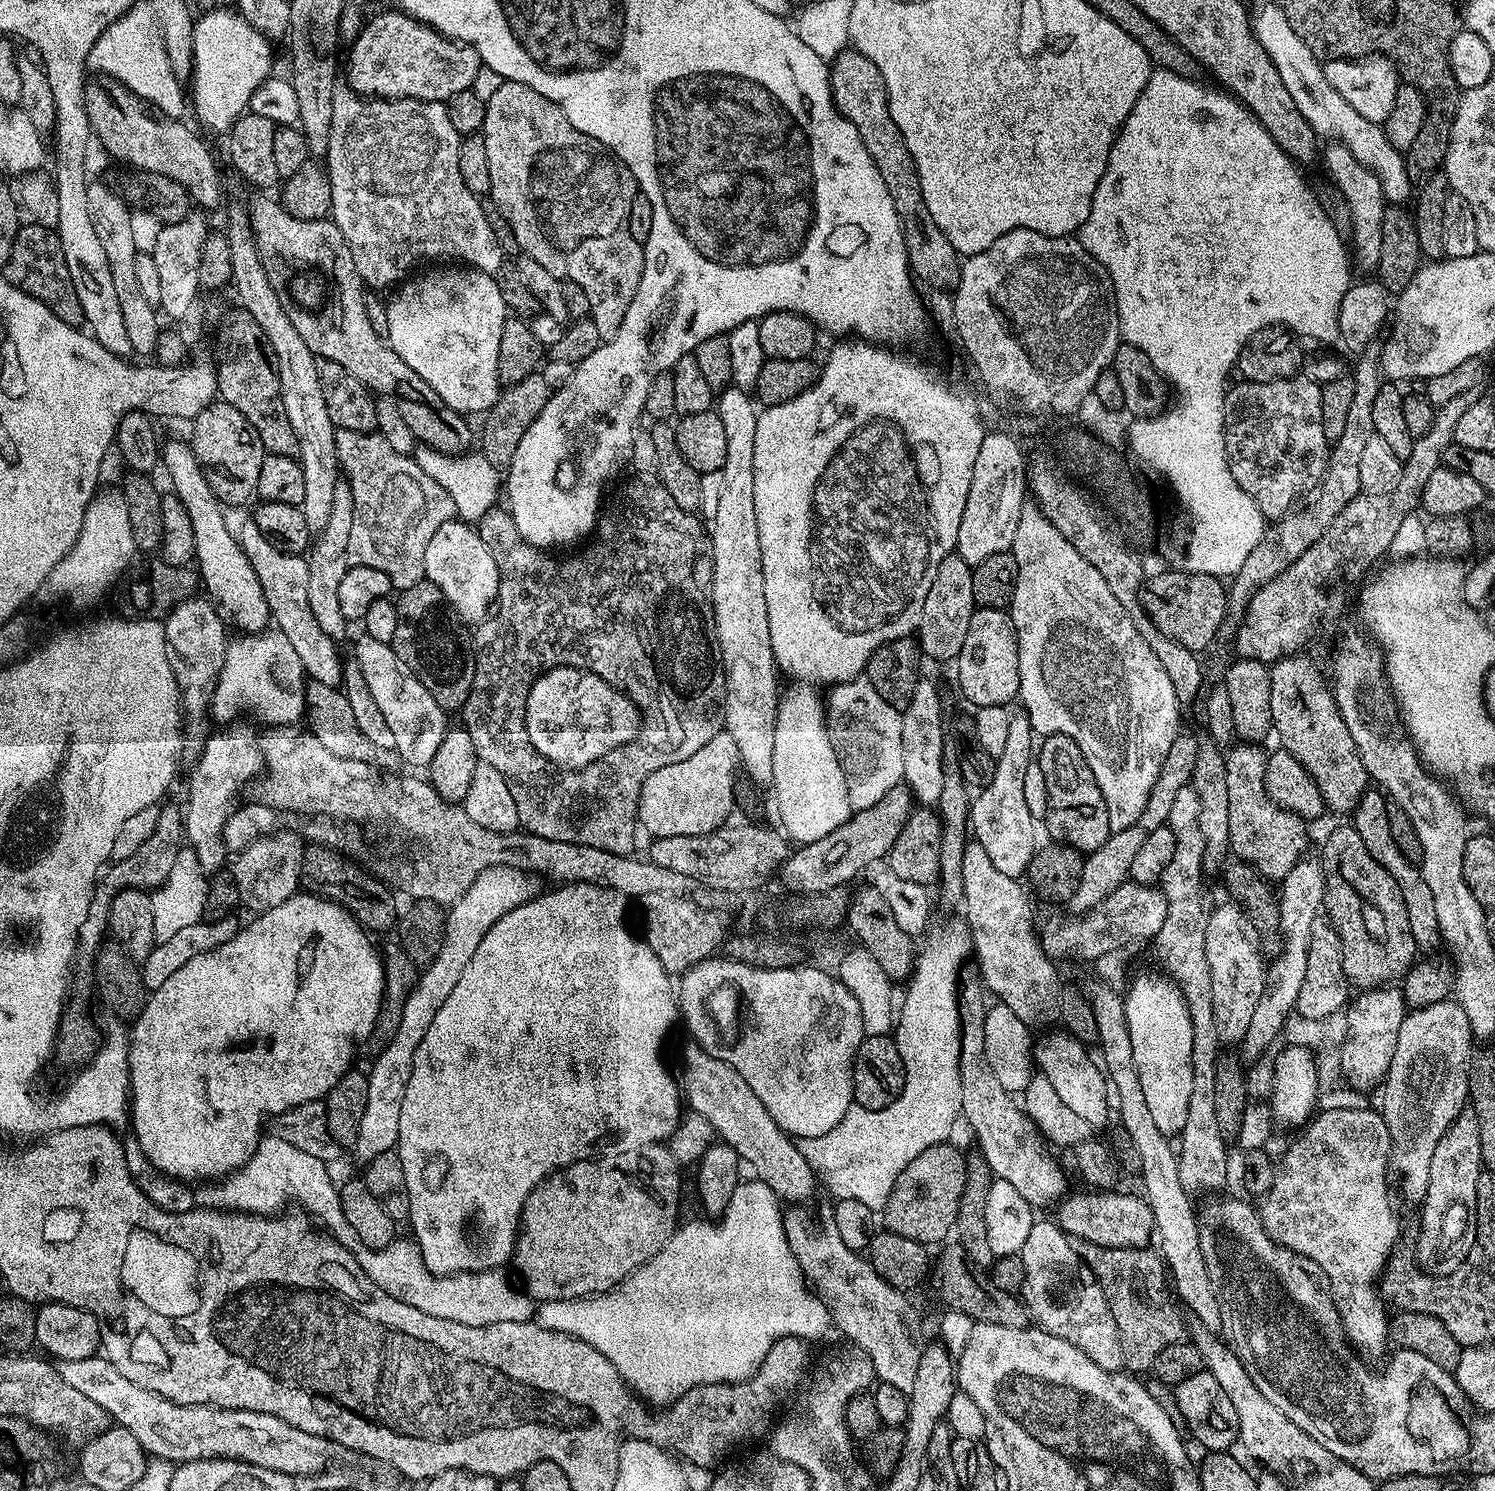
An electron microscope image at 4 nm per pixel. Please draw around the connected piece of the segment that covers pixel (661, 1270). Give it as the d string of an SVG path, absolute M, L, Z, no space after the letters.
M752 1178L750 1182L737 1184L730 1202L725 1206L718 1222L711 1219L692 1220L689 1224L681 1223L677 1227L675 1234L638 1270L634 1270L616 1288L611 1288L608 1292L598 1292L590 1296L579 1296L569 1300L545 1300L535 1309L535 1323L540 1324L546 1330L558 1330L562 1334L574 1337L575 1340L586 1342L594 1346L618 1370L620 1377L627 1382L628 1387L640 1397L641 1401L647 1402L652 1406L667 1406L673 1404L686 1390L694 1386L703 1384L735 1384L741 1378L753 1376L760 1363L766 1358L770 1346L774 1346L776 1340L781 1340L787 1336L799 1336L805 1342L813 1342L819 1336L824 1336L830 1332L830 1321L828 1311L822 1301L818 1299L812 1291L809 1283L804 1278L804 1271L798 1266L794 1254L788 1245L786 1230L784 1229L784 1212L782 1211L781 1201L770 1190L770 1186L761 1184L759 1180Z

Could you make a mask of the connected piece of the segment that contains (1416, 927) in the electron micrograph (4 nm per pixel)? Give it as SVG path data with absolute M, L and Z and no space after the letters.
M1369 790L1362 794L1356 804L1356 809L1350 814L1350 826L1358 830L1358 838L1366 845L1366 850L1398 882L1398 890L1402 894L1402 902L1406 902L1406 918L1410 918L1410 934L1414 934L1417 949L1441 947L1440 927L1438 926L1438 913L1434 907L1434 897L1430 894L1430 886L1426 886L1426 878L1420 866L1410 862L1402 850L1394 842L1390 831L1390 817L1387 816L1388 800L1385 793L1380 790Z

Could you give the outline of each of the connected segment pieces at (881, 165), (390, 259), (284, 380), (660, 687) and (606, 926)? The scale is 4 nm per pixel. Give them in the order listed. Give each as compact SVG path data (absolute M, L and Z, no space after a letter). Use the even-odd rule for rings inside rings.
M849 46L831 60L830 79L832 101L836 103L837 112L852 123L854 130L858 130L858 138L862 138L870 158L874 158L874 166L878 166L878 174L882 174L886 190L890 190L890 198L894 198L894 210L898 210L904 231L908 266L913 277L932 288L955 289L960 281L962 257L954 250L954 246L950 246L950 238L946 238L946 234L938 230L938 222L934 222L930 210L926 210L916 163L898 126L894 126L894 118L890 118L888 91L882 70L878 70L878 66L874 66L874 62L866 58L866 54Z
M337 87L334 98L334 118L330 122L330 138L328 139L328 155L326 167L330 178L330 198L332 210L330 218L342 230L342 238L350 246L350 254L354 254L354 266L358 270L360 279L372 290L399 285L413 271L419 260L436 260L432 262L463 262L467 267L476 268L480 272L499 273L505 267L504 248L484 213L481 197L466 190L466 182L462 182L462 173L458 171L458 146L461 135L454 130L454 122L450 122L448 105L443 100L393 100L391 102L369 102L365 97L357 94L351 87Z
M240 208L229 210L226 235L232 267L230 284L236 287L239 307L251 314L258 326L262 326L262 334L266 334L276 355L282 406L286 406L286 418L290 418L290 426L294 426L294 434L298 434L298 459L306 477L306 498L299 506L306 514L306 526L310 526L312 533L319 534L326 530L326 522L330 522L330 510L334 510L334 490L341 481L342 469L336 457L337 427L330 418L330 410L326 410L326 397L322 394L322 382L318 378L318 358L310 346L306 346L306 338L294 330L290 318L286 318L286 310L282 310L278 294L274 294L274 286L270 286L270 278L266 278L258 246L252 238L252 221L245 209L244 212Z
M638 482L638 506L636 506L636 516L632 520L632 524L626 524L626 544L592 544L585 543L577 556L572 556L569 560L557 560L555 555L549 554L546 557L546 564L536 564L538 568L534 568L534 551L526 550L526 546L521 544L492 544L488 549L490 554L494 554L494 562L498 566L498 574L500 575L500 593L496 596L496 603L494 611L489 615L488 619L481 620L474 628L474 640L478 647L475 649L476 654L476 669L474 670L474 682L470 686L470 694L466 698L464 707L462 709L462 726L470 734L470 742L474 742L476 747L476 755L483 763L494 766L494 770L498 770L498 774L502 774L502 778L506 778L506 782L510 786L510 794L514 797L514 806L518 806L518 818L520 819L519 827L525 832L529 832L532 836L538 838L546 838L554 842L566 842L567 844L581 844L582 846L590 846L598 850L606 850L610 854L618 854L619 856L633 855L637 850L636 848L636 832L638 833L638 824L636 821L636 811L638 810L638 802L640 801L640 791L646 782L646 778L650 778L650 774L654 774L654 770L662 770L662 766L674 766L674 762L686 762L694 754L698 754L698 750L702 750L702 746L706 746L706 742L710 742L710 738L714 738L714 734L718 734L724 728L724 666L720 662L720 647L716 641L716 623L714 622L714 610L712 609L712 549L710 547L710 536L704 528L700 525L699 515L682 510L682 506L678 506L678 502L674 502L674 498L670 498L670 494L659 483L645 484ZM550 668L583 668L589 672L598 674L598 678L605 680L610 686L614 686L619 692L626 693L631 700L636 703L637 708L640 709L642 717L642 727L639 736L635 741L630 744L624 744L621 748L615 748L609 756L602 757L598 762L594 762L585 768L577 768L575 770L565 770L553 766L546 757L538 754L538 750L534 750L534 746L530 742L530 734L526 730L526 698L528 691L532 688L532 684L536 681L536 677L541 672L547 672Z
M564 884L555 888L558 889L554 892L541 891L533 896L532 899L527 900L522 906L510 910L510 914L498 918L498 922L494 922L494 926L490 926L490 930L486 930L486 938L482 938L482 943L479 944L478 950L474 950L474 958L470 960L466 970L462 970L462 978L458 978L458 986L454 986L454 990L450 990L450 998L446 998L446 1002L442 1002L442 1010L438 1010L438 1014L434 1014L434 1022L430 1022L430 1026L426 1030L426 1038L420 1043L418 1050L414 1054L414 1062L410 1070L410 1082L406 1082L406 1094L402 1098L402 1114L398 1114L398 1138L396 1139L394 1151L398 1154L398 1158L402 1158L404 1188L408 1192L408 1201L410 1202L407 1223L409 1225L412 1224L413 1233L411 1232L411 1235L416 1243L420 1245L420 1253L426 1262L426 1266L437 1276L450 1276L458 1272L487 1272L489 1270L503 1269L505 1267L503 1264L507 1260L509 1263L513 1259L516 1250L516 1238L522 1227L526 1198L530 1198L530 1194L543 1180L547 1180L553 1172L559 1169L566 1168L570 1164L577 1164L579 1160L613 1156L619 1152L634 1150L643 1144L667 1141L676 1125L682 1119L682 1111L680 1112L680 1104L682 1108L681 1085L675 1075L671 1076L668 1073L668 1068L664 1065L663 1058L660 1057L660 1051L664 1048L664 1039L667 1038L668 1031L675 1024L678 1024L678 996L674 991L673 977L658 962L654 950L650 950L650 946L645 944L637 933L635 936L628 929L629 901L621 896L620 893L609 888L602 888L598 884Z

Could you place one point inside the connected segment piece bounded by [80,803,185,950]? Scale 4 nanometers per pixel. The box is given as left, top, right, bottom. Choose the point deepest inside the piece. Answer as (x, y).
(149, 867)

